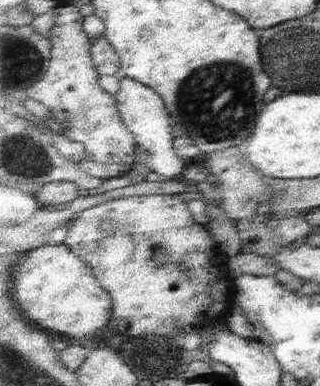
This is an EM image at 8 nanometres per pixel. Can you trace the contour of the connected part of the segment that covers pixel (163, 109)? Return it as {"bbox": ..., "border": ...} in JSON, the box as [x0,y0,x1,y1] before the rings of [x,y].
{"bbox":[116,77,185,178],"border":[[[122,77],[121,88],[116,94],[118,99],[119,113],[122,115],[127,127],[136,135],[140,150],[149,152],[148,157],[141,157],[137,163],[149,165],[154,172],[166,178],[175,178],[185,169],[185,159],[177,156],[174,150],[173,126],[171,126],[171,114],[167,112],[167,105],[164,98],[144,82],[139,82],[131,77]]]}

